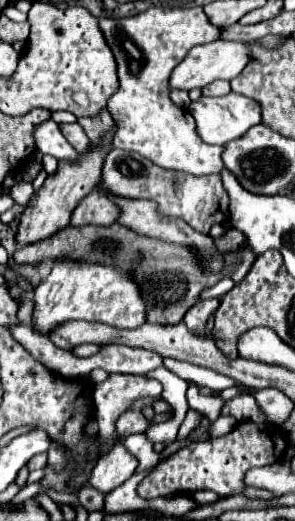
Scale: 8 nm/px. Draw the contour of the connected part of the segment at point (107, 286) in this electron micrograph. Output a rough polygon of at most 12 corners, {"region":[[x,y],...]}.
{"region":[[58,260],[34,290],[32,328],[146,322],[132,276]]}

